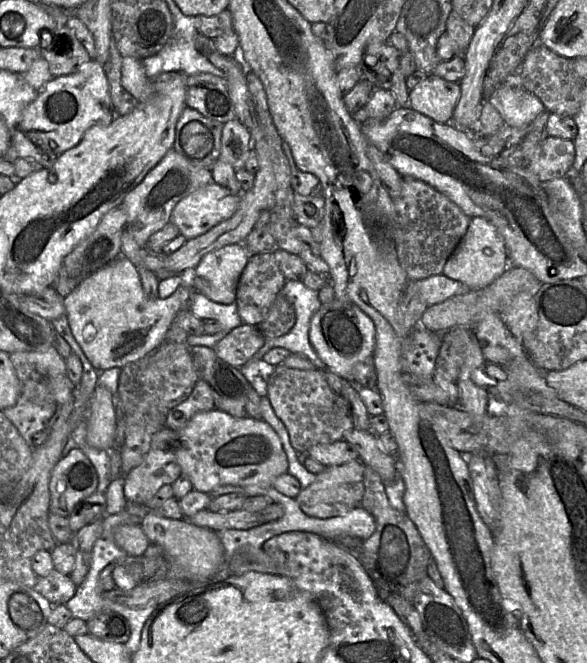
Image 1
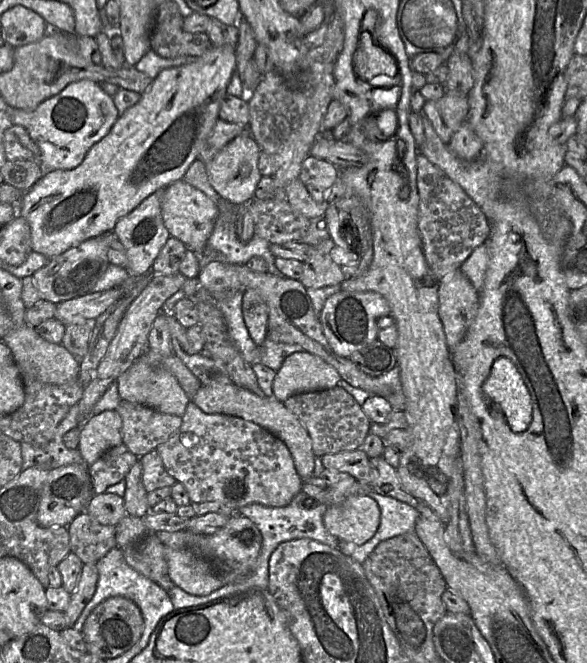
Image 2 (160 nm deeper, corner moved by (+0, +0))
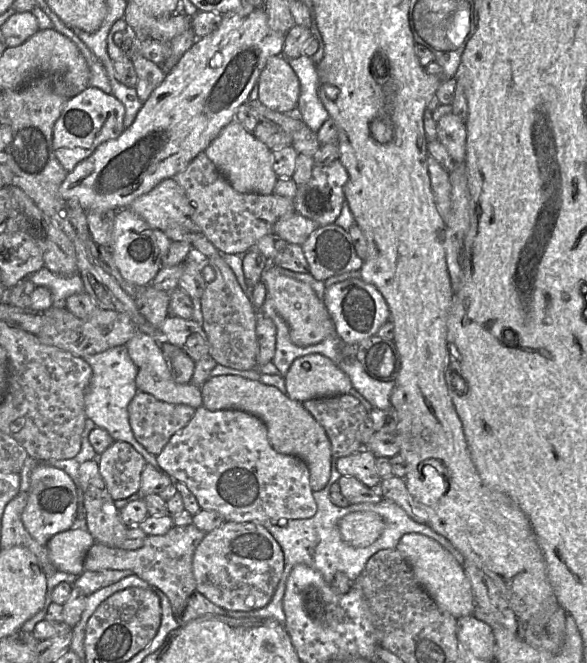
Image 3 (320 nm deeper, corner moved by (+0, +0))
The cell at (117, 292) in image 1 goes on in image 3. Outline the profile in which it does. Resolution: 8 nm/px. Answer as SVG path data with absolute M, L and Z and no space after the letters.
M43 266L26 279L36 286L48 288L52 294L52 307L55 308L66 308L66 300L69 296L85 292L79 273L62 276L54 274L46 266Z

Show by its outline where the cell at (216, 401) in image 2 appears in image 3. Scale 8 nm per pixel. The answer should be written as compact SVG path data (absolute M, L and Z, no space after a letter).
M234 375L210 377L200 389L202 407L209 411L241 410L261 419L267 426L269 441L277 452L296 456L307 464L312 490L319 491L326 487L331 476L331 443L325 429L301 402L292 400L274 386Z

